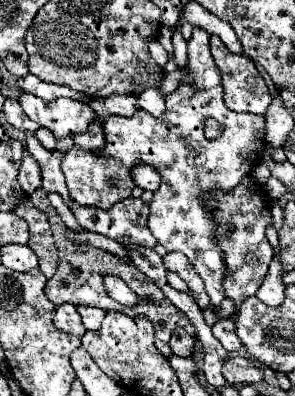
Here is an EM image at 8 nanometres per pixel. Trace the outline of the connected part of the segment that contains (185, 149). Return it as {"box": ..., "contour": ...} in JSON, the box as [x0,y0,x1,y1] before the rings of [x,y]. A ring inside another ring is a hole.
{"box":[61,28,267,308],"contour":[[[193,28],[193,36],[187,46],[187,64],[181,68],[185,78],[177,90],[165,96],[167,108],[163,116],[155,118],[141,108],[131,118],[107,116],[101,122],[105,132],[105,150],[99,152],[99,156],[85,150],[69,150],[61,160],[61,170],[75,202],[83,206],[111,208],[115,202],[127,198],[131,188],[135,187],[129,176],[131,166],[137,162],[153,166],[161,176],[161,186],[153,192],[149,202],[149,230],[167,252],[179,250],[191,260],[193,268],[205,282],[211,306],[219,308],[225,300],[223,280],[227,276],[227,268],[223,264],[223,250],[215,246],[213,208],[209,208],[209,198],[203,196],[213,190],[231,192],[243,176],[251,174],[251,168],[255,168],[253,162],[261,160],[261,152],[267,146],[267,122],[265,116],[247,112],[239,114],[227,108],[219,72],[209,52],[209,34],[203,28]],[[207,118],[215,118],[225,128],[223,136],[217,140],[207,140],[203,136]]]}

